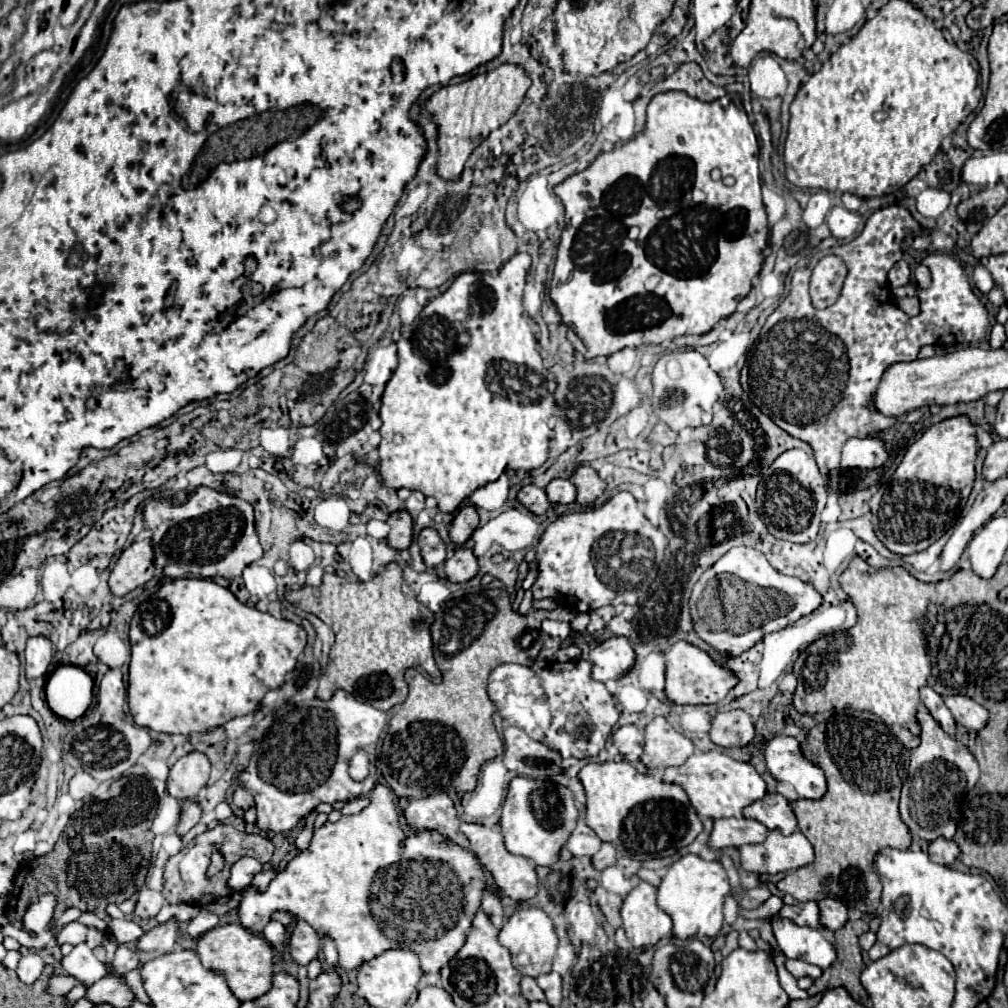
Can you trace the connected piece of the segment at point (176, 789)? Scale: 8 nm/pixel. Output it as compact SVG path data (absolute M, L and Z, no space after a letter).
M192 751L180 757L168 775L168 793L180 801L196 797L198 791L208 783L210 761L204 753Z

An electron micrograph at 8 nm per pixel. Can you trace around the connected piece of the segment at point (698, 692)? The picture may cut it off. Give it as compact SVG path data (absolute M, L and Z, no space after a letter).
M678 641L666 653L666 697L678 705L704 705L704 703L718 703L722 701L728 691L738 683L736 675L722 669L714 663L714 659L700 651L698 647Z

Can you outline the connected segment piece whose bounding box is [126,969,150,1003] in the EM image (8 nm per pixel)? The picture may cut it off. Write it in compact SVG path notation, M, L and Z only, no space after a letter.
M134 969L134 971L130 971L130 973L126 975L126 983L128 983L128 987L134 991L136 999L140 999L142 1003L150 1003L148 995L146 995L146 991L144 991L144 987L142 987L142 979L140 979L140 971L138 971L138 969Z

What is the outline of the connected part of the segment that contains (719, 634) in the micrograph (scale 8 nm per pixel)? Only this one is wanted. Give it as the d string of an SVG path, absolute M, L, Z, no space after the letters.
M734 547L734 549L730 549L722 559L718 559L706 571L710 571L710 569L712 569L712 573L716 575L716 581L718 581L718 593L720 593L720 601L722 601L722 607L724 607L724 617L726 617L728 629L706 631L706 643L716 653L720 653L722 657L738 657L740 653L754 647L754 643L760 641L766 633L774 633L774 631L780 631L780 629L792 625L800 617L810 615L822 603L822 595L810 583L804 583L798 577L790 577L790 575L784 575L784 573L776 571L762 557L762 553L752 549L752 547Z

